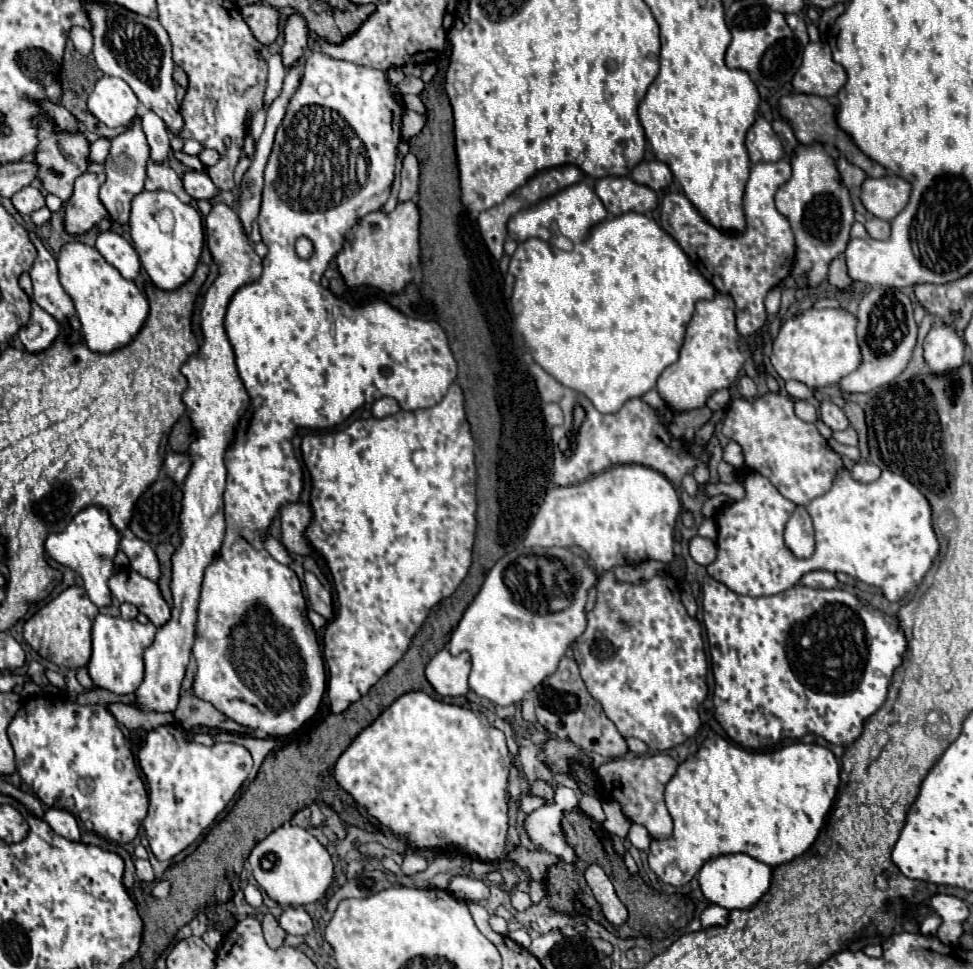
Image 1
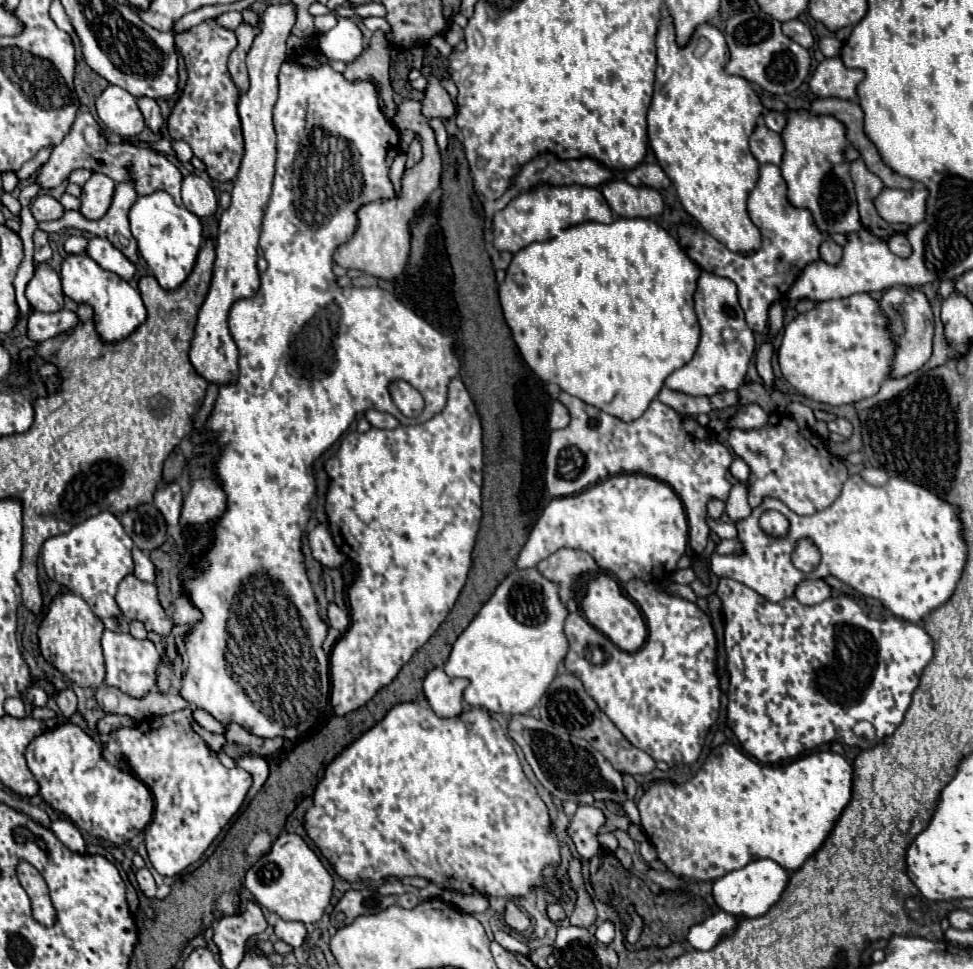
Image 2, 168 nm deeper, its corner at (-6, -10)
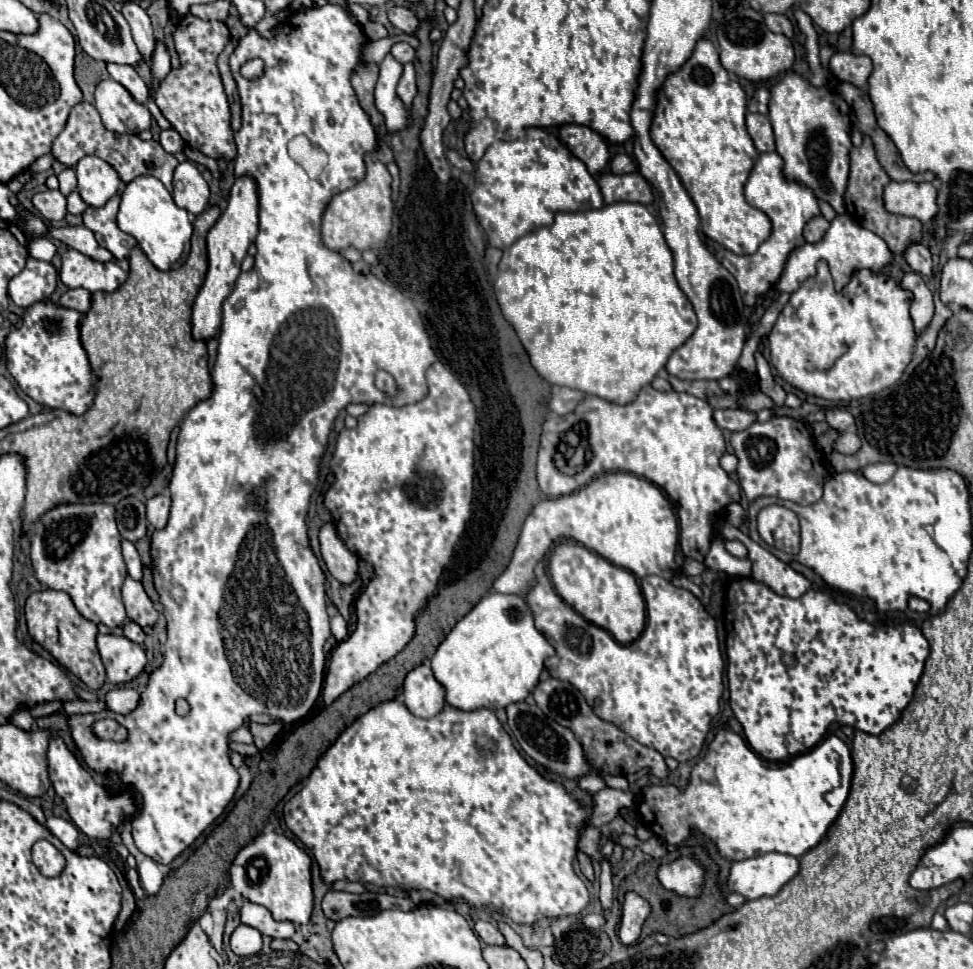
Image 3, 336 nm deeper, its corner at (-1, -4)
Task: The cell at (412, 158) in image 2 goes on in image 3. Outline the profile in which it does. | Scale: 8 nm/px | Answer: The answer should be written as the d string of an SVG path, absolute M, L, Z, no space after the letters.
M412 62L404 64L404 72L402 72L400 82L398 82L398 96L404 100L406 106L410 106L412 98L416 96L416 78L414 78Z

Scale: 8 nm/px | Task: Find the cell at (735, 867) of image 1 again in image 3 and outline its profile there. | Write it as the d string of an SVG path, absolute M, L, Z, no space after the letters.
M780 852L738 860L730 868L728 890L738 892L748 900L774 896L798 874L798 868L800 860L796 856Z

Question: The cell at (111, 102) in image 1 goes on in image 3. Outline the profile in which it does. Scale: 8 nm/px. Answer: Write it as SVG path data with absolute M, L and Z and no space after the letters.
M102 80L94 92L94 106L104 126L118 134L140 134L150 128L152 116L144 104L138 104L130 92L116 80Z

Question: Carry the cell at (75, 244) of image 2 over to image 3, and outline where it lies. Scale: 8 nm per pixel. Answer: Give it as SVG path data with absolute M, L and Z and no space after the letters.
M34 238L34 240L30 240L30 256L32 258L50 262L54 254L56 254L56 246L48 238Z

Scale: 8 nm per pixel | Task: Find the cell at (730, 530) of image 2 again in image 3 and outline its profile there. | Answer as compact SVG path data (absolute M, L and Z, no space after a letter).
M726 522L722 529L722 537L725 540L739 540L744 543L748 549L748 558L752 562L752 578L766 584L780 596L800 598L810 588L810 582L802 574L794 572L788 564L784 564L774 554L758 546L758 543L739 528Z

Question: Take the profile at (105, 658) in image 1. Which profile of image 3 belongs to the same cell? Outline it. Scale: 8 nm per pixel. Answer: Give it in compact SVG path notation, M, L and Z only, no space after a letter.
M98 634L98 650L100 650L102 662L106 666L108 680L114 686L128 684L148 664L146 652L124 636Z

